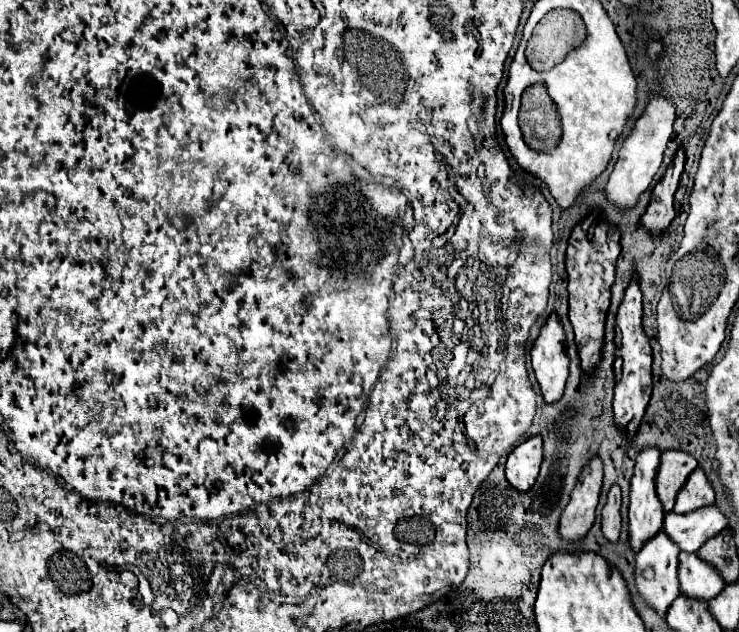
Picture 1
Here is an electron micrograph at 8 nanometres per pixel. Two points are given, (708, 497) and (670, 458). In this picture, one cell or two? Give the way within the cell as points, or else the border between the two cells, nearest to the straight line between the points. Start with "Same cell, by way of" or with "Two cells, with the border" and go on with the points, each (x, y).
Two cells, with the border (673, 511), (678, 492), (690, 477), (690, 474), (699, 465)

